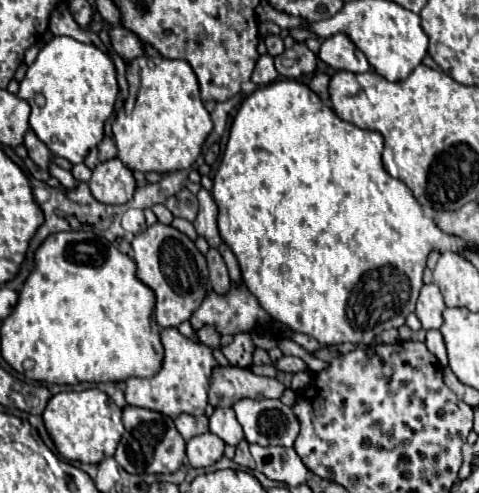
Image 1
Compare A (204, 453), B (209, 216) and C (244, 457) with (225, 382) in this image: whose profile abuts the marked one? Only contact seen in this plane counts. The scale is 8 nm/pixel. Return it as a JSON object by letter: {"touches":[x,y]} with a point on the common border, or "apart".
{"A":"apart","B":"apart","C":"apart"}

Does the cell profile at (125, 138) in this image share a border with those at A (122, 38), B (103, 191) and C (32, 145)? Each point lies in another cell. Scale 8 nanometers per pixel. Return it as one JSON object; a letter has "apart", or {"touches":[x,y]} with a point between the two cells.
{"A":{"touches":[135,57]},"B":{"touches":[124,163]},"C":"apart"}

